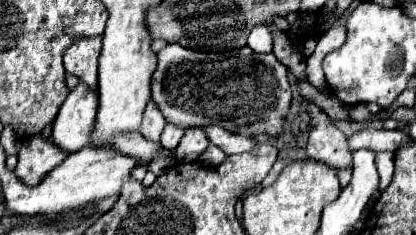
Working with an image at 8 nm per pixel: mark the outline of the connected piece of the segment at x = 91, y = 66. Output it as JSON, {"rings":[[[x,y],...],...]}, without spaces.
{"rings":[[[101,37],[93,39],[75,39],[65,51],[63,63],[65,71],[77,75],[87,85],[97,89],[97,59],[101,53]]]}

